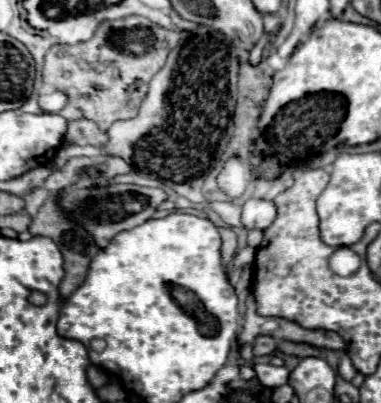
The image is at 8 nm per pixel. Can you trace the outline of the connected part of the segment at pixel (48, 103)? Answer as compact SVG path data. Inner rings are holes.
M52 92L52 94L40 96L40 108L42 108L44 112L50 112L50 114L60 112L60 110L66 106L66 102L68 102L68 98L66 98L66 94L62 94L62 92Z

